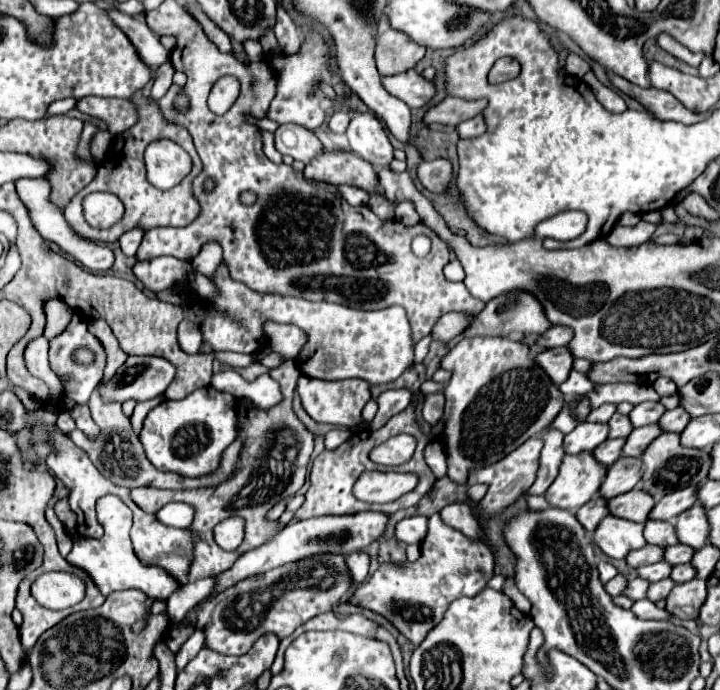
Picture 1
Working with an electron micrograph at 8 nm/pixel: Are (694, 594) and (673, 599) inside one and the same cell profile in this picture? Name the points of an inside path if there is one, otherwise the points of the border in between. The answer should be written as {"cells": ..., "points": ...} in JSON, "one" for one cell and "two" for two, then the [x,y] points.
{"cells":"one","points":[[683,598]]}

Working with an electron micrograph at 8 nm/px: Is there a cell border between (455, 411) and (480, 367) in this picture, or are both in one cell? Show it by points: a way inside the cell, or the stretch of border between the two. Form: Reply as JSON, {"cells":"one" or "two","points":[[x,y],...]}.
{"cells":"one","points":[[473,390]]}

